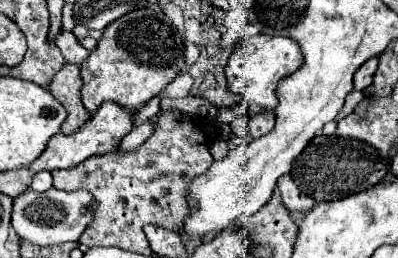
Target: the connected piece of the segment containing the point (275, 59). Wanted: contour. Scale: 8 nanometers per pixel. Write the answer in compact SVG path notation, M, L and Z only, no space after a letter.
M254 35L250 39L240 41L234 47L234 53L228 59L226 65L226 79L228 79L228 89L232 93L242 95L246 101L260 105L264 111L250 115L250 133L252 137L262 137L268 131L272 131L274 125L274 107L278 105L278 97L276 97L276 89L278 83L294 73L300 67L302 61L302 53L300 47L296 45L296 41L292 41L290 37L272 37L272 35Z

